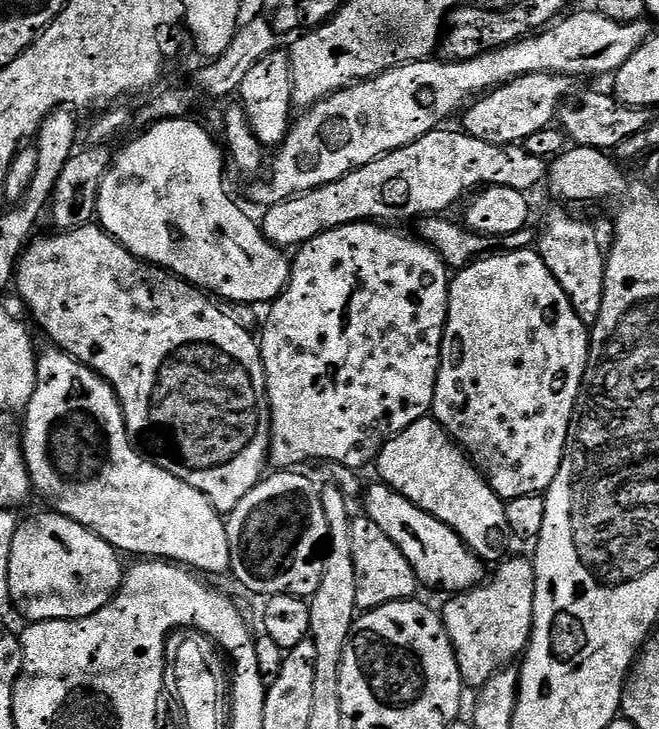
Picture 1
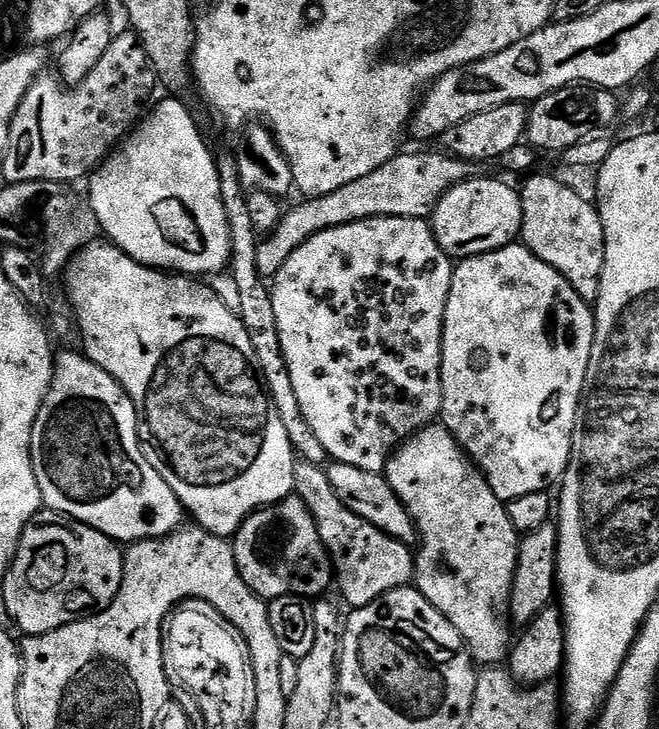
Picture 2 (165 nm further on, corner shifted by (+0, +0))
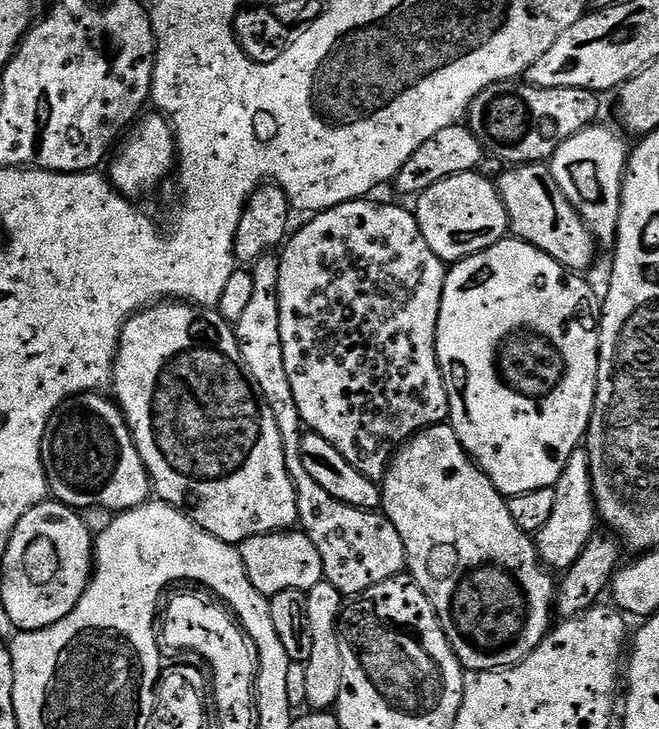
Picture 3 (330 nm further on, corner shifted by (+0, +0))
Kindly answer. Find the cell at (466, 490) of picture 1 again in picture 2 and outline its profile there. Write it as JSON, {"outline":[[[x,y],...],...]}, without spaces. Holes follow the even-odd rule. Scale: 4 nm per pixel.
{"outline":[[[440,422],[429,424],[427,428],[420,429],[419,432],[415,432],[407,440],[403,441],[400,447],[393,452],[392,457],[389,458],[388,464],[384,467],[383,475],[386,477],[388,485],[394,490],[394,494],[398,494],[398,498],[404,503],[406,510],[416,523],[419,544],[418,551],[414,556],[416,561],[414,586],[450,621],[454,626],[454,630],[458,630],[458,634],[462,634],[462,638],[468,644],[468,651],[472,653],[472,659],[477,665],[496,666],[501,662],[507,661],[508,653],[514,643],[514,632],[508,629],[508,624],[510,625],[510,616],[508,613],[510,608],[509,600],[512,594],[512,583],[516,577],[516,563],[520,557],[520,542],[522,536],[510,522],[505,501],[497,498],[494,490],[490,490],[488,480],[485,478],[483,472],[468,459],[468,453],[453,438],[452,431],[444,427],[443,423]]]}

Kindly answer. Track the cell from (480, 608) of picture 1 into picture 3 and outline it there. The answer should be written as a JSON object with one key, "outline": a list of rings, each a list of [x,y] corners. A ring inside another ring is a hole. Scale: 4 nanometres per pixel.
{"outline":[[[581,446],[570,454],[566,462],[566,470],[558,478],[554,494],[554,511],[546,521],[546,526],[535,533],[536,553],[540,555],[540,563],[549,570],[566,570],[586,550],[586,542],[598,532],[598,513],[596,499],[592,493],[592,479],[590,478],[590,458],[587,447]]]}

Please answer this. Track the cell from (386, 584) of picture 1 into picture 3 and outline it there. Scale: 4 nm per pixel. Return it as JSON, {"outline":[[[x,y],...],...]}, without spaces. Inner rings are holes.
{"outline":[[[279,255],[263,256],[256,265],[251,267],[250,271],[254,282],[254,294],[250,297],[250,303],[246,305],[242,318],[234,321],[238,350],[242,350],[246,370],[254,378],[256,388],[262,394],[266,406],[270,406],[270,410],[274,410],[274,422],[278,422],[278,434],[282,438],[282,446],[284,447],[286,470],[290,474],[292,485],[296,487],[299,527],[308,535],[310,542],[314,542],[318,554],[322,554],[324,579],[329,580],[336,587],[341,597],[355,598],[366,590],[401,575],[408,563],[406,550],[402,546],[402,538],[398,538],[398,530],[394,530],[394,526],[388,521],[383,511],[355,508],[346,502],[338,502],[338,498],[326,494],[326,490],[322,490],[322,486],[318,486],[318,482],[314,482],[314,478],[310,478],[306,466],[302,466],[302,438],[304,437],[302,429],[305,427],[305,422],[300,417],[298,402],[294,402],[294,390],[290,390],[290,378],[286,374],[286,358],[282,354],[280,291],[278,290]]]}

